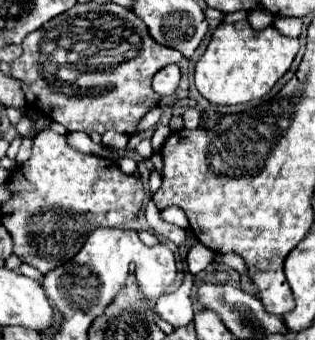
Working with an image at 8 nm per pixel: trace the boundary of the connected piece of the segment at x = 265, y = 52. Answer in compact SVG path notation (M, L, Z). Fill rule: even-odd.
M247 21L221 23L195 65L195 85L199 93L215 105L239 105L259 99L289 71L299 41L283 37L275 27L255 31Z

